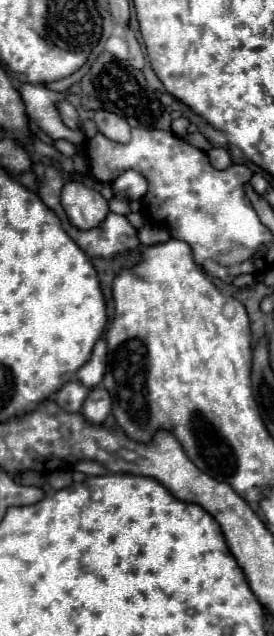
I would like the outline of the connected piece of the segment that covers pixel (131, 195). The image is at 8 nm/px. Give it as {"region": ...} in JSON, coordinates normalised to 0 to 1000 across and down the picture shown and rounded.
{"region":[[[460,269],[409,288],[409,307],[460,313],[460,316],[504,316],[533,303],[533,281],[504,269]]]}

